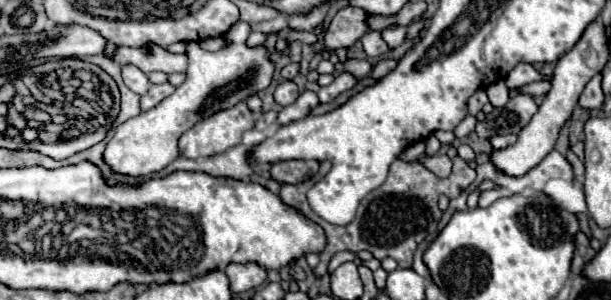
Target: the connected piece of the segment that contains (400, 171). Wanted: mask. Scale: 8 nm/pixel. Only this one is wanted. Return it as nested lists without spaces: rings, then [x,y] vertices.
[[[459,155],[453,157],[453,169],[451,175],[445,179],[439,179],[437,175],[433,175],[431,171],[427,171],[421,163],[407,163],[403,159],[395,159],[393,167],[389,169],[389,175],[385,179],[385,183],[377,189],[373,189],[359,205],[357,217],[345,225],[345,227],[337,227],[331,225],[327,221],[323,221],[319,215],[313,213],[313,209],[307,205],[307,181],[299,183],[299,185],[289,185],[283,183],[281,185],[281,201],[293,209],[297,209],[299,213],[303,213],[307,219],[315,221],[317,225],[321,225],[325,229],[327,235],[327,245],[325,249],[319,253],[319,265],[313,269],[315,277],[323,277],[327,271],[327,263],[337,252],[353,251],[359,253],[363,249],[371,251],[373,257],[377,259],[385,259],[385,257],[393,257],[401,267],[411,267],[413,261],[413,253],[417,249],[417,245],[433,231],[437,231],[437,223],[441,219],[441,211],[437,207],[437,199],[439,195],[447,195],[447,197],[457,197],[463,189],[467,189],[471,183],[475,181],[475,169],[469,167],[467,161],[463,161]]]

